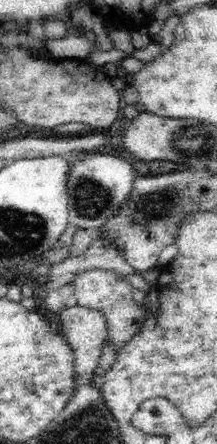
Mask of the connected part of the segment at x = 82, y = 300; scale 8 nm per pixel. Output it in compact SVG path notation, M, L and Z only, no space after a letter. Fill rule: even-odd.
M93 269L93 271L85 271L75 275L73 283L75 287L75 297L77 297L77 305L83 309L95 309L97 313L101 313L105 317L107 323L107 343L113 345L115 351L121 353L123 345L127 345L127 341L131 341L139 331L143 331L143 323L145 323L145 311L139 309L139 305L135 305L133 301L133 287L125 281L123 275L115 273L115 271L103 271L103 269Z

